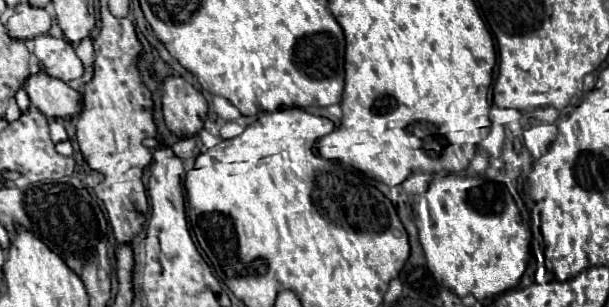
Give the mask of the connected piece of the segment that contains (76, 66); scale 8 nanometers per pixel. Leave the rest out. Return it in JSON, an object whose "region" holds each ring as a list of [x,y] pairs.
{"region":[[[48,34],[34,38],[34,54],[40,70],[52,78],[70,82],[84,74],[80,58],[64,38],[52,38]]]}

